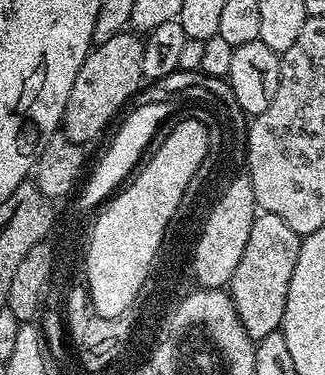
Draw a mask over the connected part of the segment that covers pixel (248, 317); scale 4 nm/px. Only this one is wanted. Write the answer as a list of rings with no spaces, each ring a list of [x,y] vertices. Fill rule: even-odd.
[[[257,214],[254,229],[246,241],[246,250],[234,269],[230,284],[232,304],[242,321],[242,329],[253,339],[266,337],[266,333],[280,330],[286,309],[286,293],[290,293],[290,277],[294,277],[294,265],[298,265],[298,253],[302,236],[294,233],[282,217]]]

